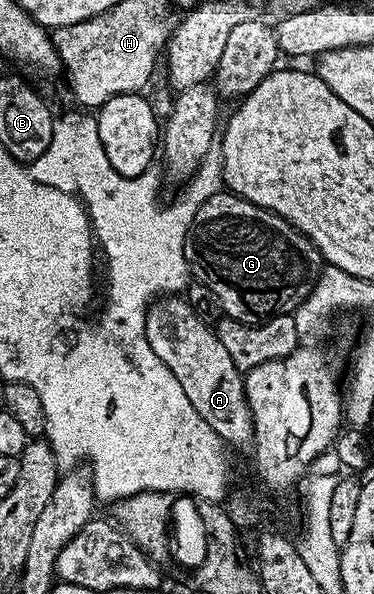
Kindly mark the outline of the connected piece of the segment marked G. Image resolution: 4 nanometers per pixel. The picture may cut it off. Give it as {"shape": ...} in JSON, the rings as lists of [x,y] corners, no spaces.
{"shape":[[[228,190],[210,195],[195,214],[185,242],[185,257],[190,273],[219,298],[222,313],[230,320],[241,320],[245,324],[255,324],[278,314],[296,313],[311,294],[323,267],[321,251],[308,236],[298,232],[282,216],[255,206]]]}

